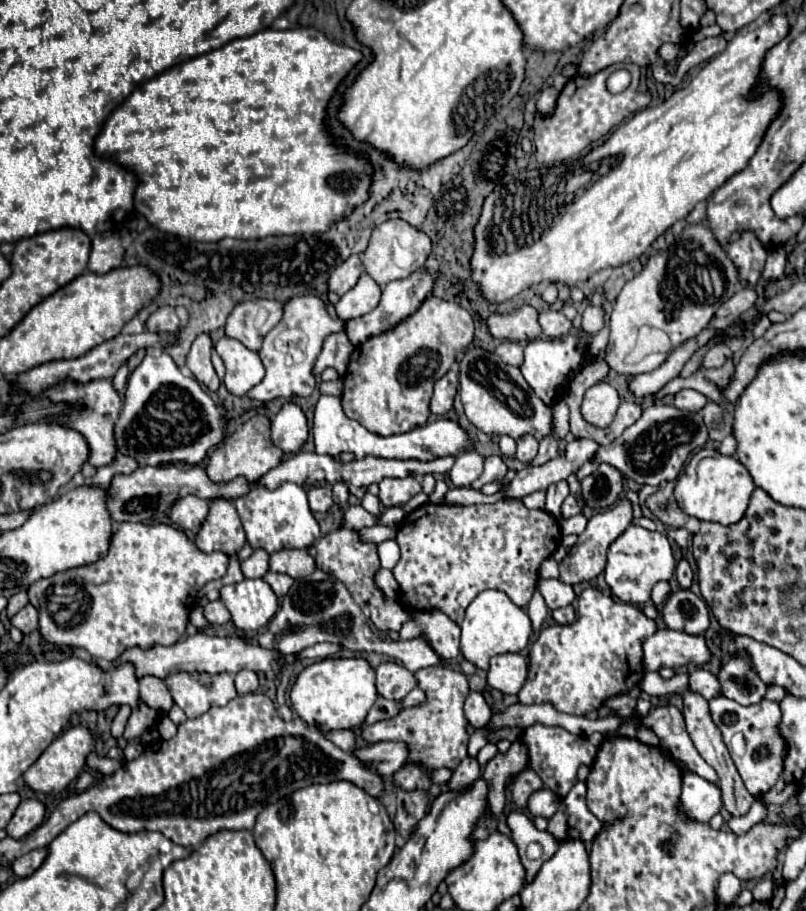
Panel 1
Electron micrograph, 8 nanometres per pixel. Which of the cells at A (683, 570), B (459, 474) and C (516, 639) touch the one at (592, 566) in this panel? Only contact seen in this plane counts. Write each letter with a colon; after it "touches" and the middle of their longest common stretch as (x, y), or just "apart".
A: apart
B: apart
C: apart

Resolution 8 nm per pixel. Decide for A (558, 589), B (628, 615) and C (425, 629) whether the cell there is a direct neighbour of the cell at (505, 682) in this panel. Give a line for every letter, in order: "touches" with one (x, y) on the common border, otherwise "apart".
A: apart
B: touches (526, 674)
C: apart

